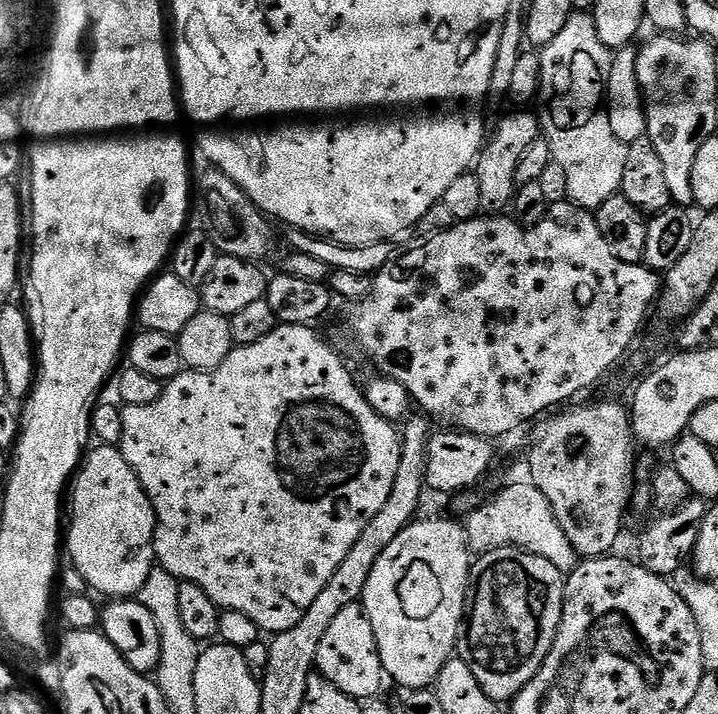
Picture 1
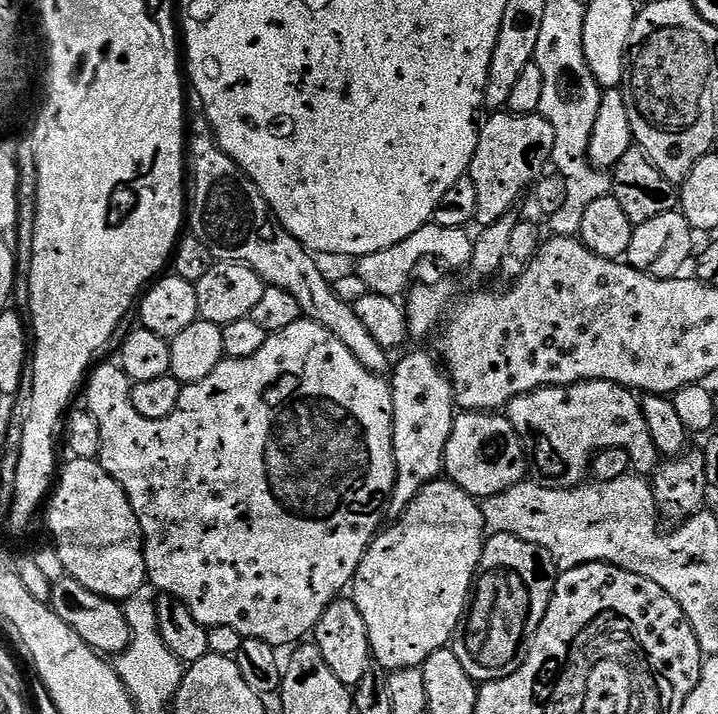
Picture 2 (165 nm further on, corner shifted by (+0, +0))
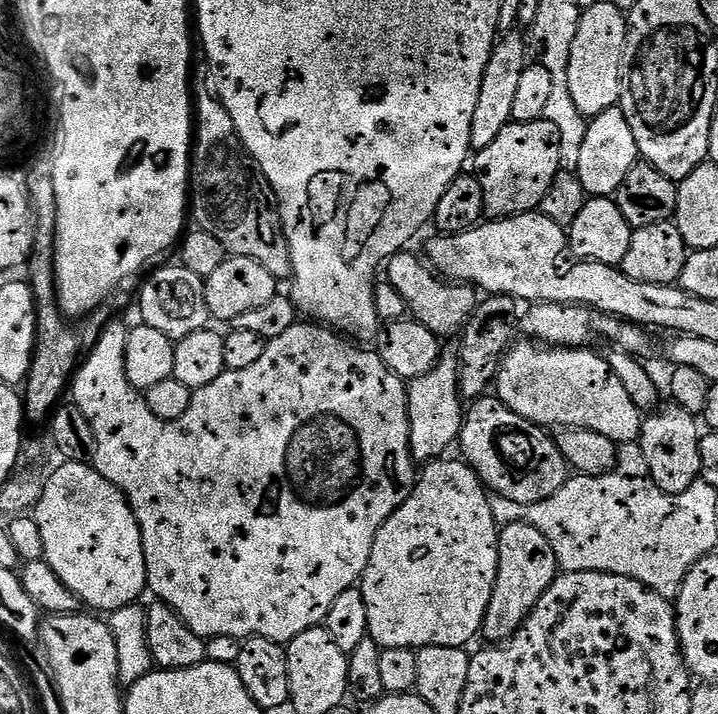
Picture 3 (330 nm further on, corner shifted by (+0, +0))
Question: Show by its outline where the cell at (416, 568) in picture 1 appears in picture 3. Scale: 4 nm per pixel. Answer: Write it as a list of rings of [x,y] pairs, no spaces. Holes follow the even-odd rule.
[[[441,458],[425,463],[410,498],[378,530],[360,593],[366,598],[368,634],[381,647],[419,650],[430,646],[464,648],[481,635],[490,594],[498,578],[500,528],[490,510],[490,493],[463,459]]]

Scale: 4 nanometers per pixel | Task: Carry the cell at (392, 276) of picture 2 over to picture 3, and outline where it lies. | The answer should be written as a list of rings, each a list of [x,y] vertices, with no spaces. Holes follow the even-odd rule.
[[[412,250],[397,252],[391,260],[387,261],[386,282],[394,286],[398,294],[402,294],[405,309],[417,324],[424,324],[438,337],[447,338],[452,335],[455,337],[476,312],[477,289],[470,284],[449,282],[441,278],[421,257],[420,260]]]

